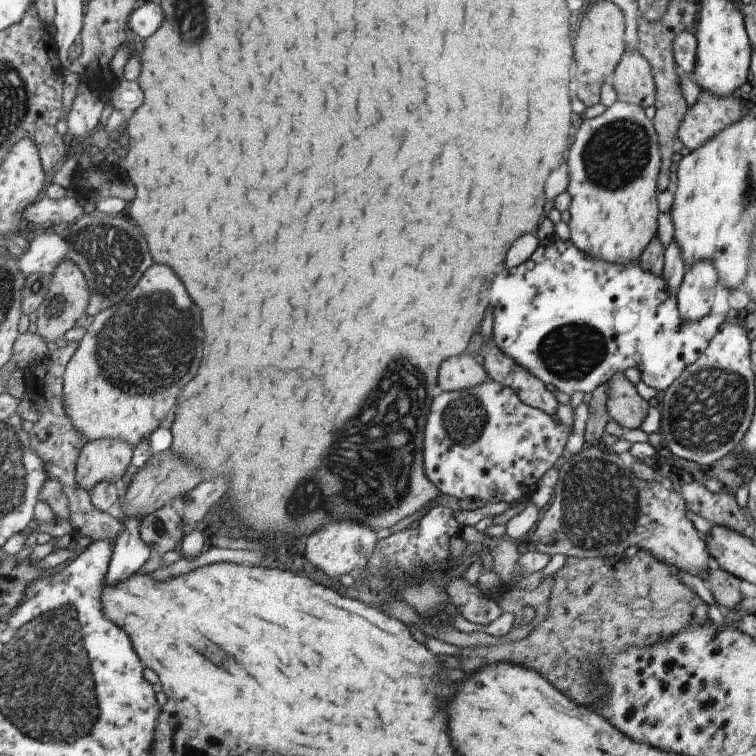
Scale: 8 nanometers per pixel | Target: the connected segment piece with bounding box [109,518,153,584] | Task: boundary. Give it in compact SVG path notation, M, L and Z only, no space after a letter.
M129 518L123 522L125 530L117 538L113 562L109 568L109 582L117 584L145 566L151 556L151 548L141 538L143 518Z

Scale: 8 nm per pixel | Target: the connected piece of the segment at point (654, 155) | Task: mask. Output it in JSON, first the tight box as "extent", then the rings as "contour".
{"extent":[567,102,661,264],"contour":[[[615,102],[601,116],[585,120],[579,118],[573,146],[567,154],[567,192],[571,194],[569,204],[569,240],[571,244],[589,258],[599,258],[609,264],[629,264],[641,258],[645,246],[657,236],[657,174],[661,170],[661,154],[653,120],[647,120],[645,110],[637,104]]]}

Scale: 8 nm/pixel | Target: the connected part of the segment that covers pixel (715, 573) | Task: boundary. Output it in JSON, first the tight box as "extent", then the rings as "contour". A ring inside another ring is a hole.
{"extent":[703,566,743,608],"contour":[[[711,566],[705,576],[703,576],[703,582],[707,586],[707,590],[711,592],[713,600],[719,604],[719,608],[735,608],[737,602],[743,600],[741,592],[739,592],[739,586],[741,586],[741,580],[735,578],[733,574],[727,574],[723,570],[719,570],[717,566]]]}

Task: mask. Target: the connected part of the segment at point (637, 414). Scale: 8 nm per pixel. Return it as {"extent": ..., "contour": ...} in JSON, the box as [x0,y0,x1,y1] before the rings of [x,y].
{"extent":[607,370,649,430],"contour":[[[623,370],[609,378],[607,386],[607,416],[625,430],[637,430],[647,416],[649,402],[645,402],[635,386],[627,382]]]}

